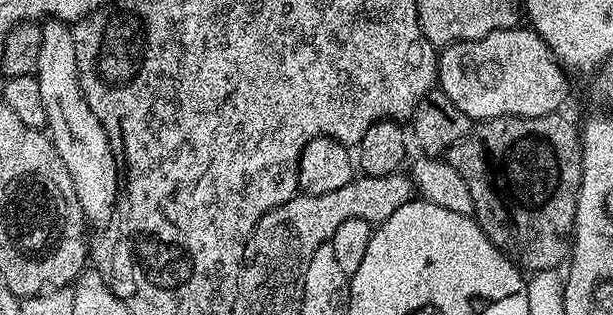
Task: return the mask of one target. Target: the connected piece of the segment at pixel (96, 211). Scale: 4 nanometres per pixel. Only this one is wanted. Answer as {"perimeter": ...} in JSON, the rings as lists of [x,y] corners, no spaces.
{"perimeter":[[[49,20],[44,23],[45,27],[40,27],[39,37],[41,40],[41,47],[37,50],[37,68],[35,71],[36,78],[39,82],[40,95],[43,96],[43,105],[46,108],[46,120],[45,126],[47,127],[47,133],[53,140],[53,146],[59,152],[59,160],[63,160],[63,164],[67,168],[67,172],[71,176],[71,184],[75,188],[75,196],[79,200],[82,212],[85,213],[86,219],[90,223],[101,222],[100,224],[108,223],[109,219],[113,217],[115,213],[115,207],[117,205],[117,195],[119,193],[119,163],[113,156],[113,150],[109,146],[109,137],[107,132],[103,128],[103,124],[99,120],[99,116],[95,116],[95,112],[91,112],[91,104],[87,104],[87,100],[83,96],[81,91],[81,81],[77,75],[77,61],[75,60],[75,40],[73,39],[73,31],[66,23],[58,22],[56,20]]]}

